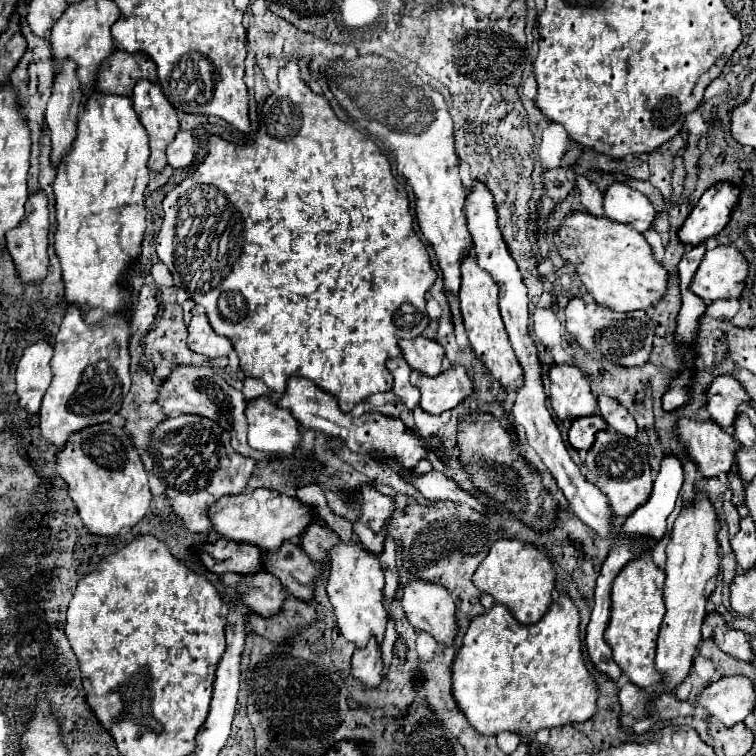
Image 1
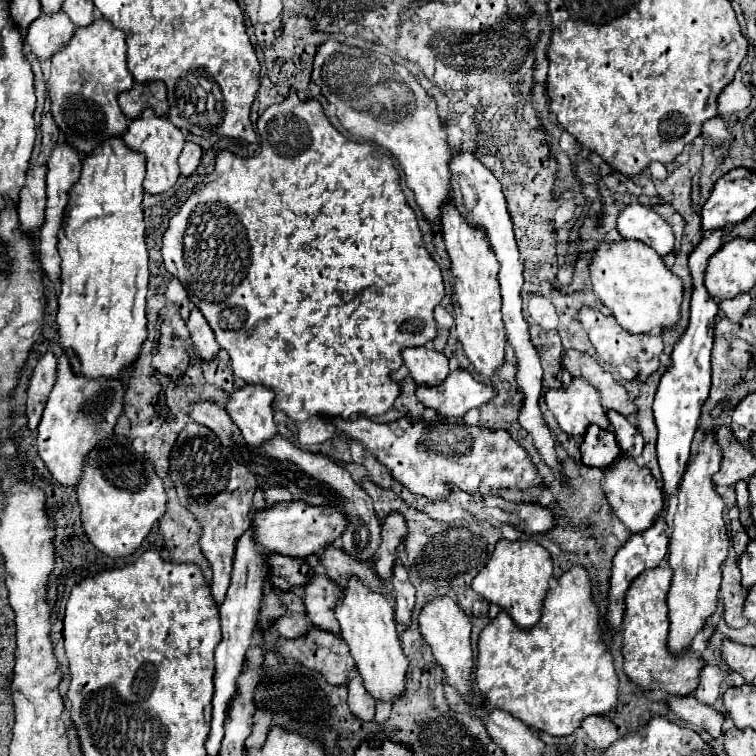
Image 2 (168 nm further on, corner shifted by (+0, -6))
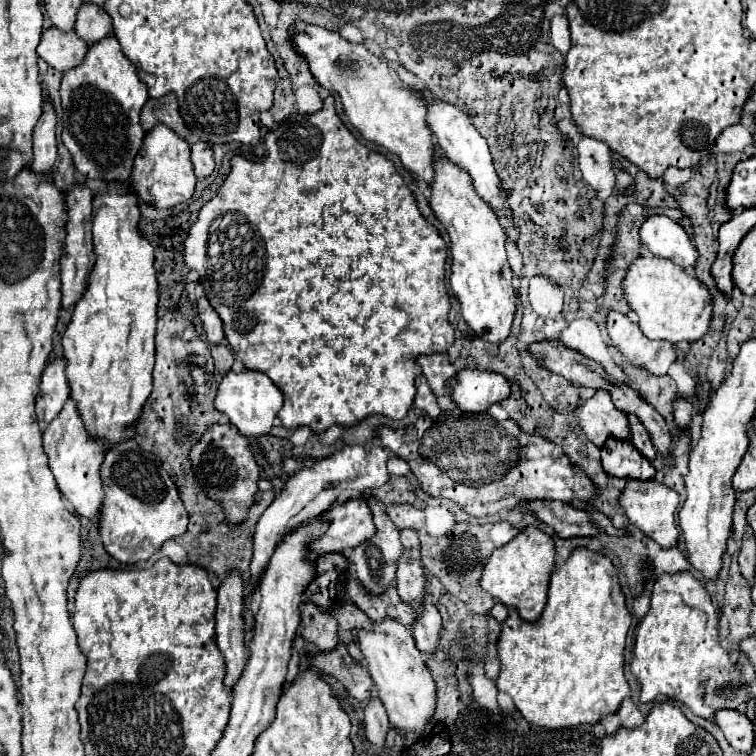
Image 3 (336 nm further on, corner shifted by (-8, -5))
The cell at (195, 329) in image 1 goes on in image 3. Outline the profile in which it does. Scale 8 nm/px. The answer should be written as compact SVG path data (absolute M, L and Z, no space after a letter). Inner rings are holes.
M201 297L197 301L197 315L201 319L201 325L205 329L205 335L207 335L209 343L219 343L225 337L225 333L223 333L223 321L217 315L217 311L211 307L211 303L209 303L207 297Z

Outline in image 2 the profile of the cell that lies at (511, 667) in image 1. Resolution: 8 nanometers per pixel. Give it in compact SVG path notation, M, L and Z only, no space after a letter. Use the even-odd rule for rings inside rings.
M581 566L565 572L555 590L547 592L541 620L533 628L519 628L501 610L479 636L475 684L485 698L483 708L505 710L529 728L553 736L571 734L587 716L611 712L617 706L617 676L613 656L599 634L599 610L591 600L587 570Z

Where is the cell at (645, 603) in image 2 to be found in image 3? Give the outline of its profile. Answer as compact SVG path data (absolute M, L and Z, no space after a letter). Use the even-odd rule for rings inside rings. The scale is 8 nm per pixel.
M673 573L659 575L651 593L651 609L641 619L635 629L635 649L631 661L631 673L641 683L641 701L653 701L657 695L667 695L673 701L685 703L695 715L703 719L713 719L713 715L721 709L735 709L745 713L747 703L753 695L747 691L747 681L741 669L729 659L727 649L721 647L719 641L719 613L715 615L709 591L689 573Z

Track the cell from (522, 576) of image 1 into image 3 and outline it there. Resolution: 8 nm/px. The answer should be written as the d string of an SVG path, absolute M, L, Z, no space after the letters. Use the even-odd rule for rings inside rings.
M525 527L505 547L495 549L483 569L481 587L503 605L517 609L525 621L537 621L547 603L549 577L555 567L553 539L537 527Z

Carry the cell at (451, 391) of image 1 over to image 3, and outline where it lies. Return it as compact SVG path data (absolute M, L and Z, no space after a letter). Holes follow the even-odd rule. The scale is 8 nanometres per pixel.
M463 369L453 379L453 401L461 411L483 413L493 403L501 403L511 395L507 379L499 373Z

